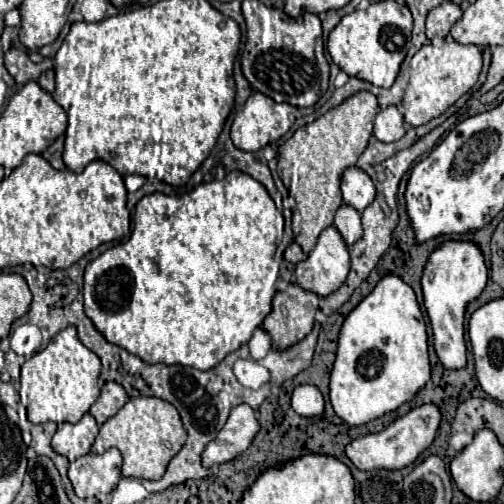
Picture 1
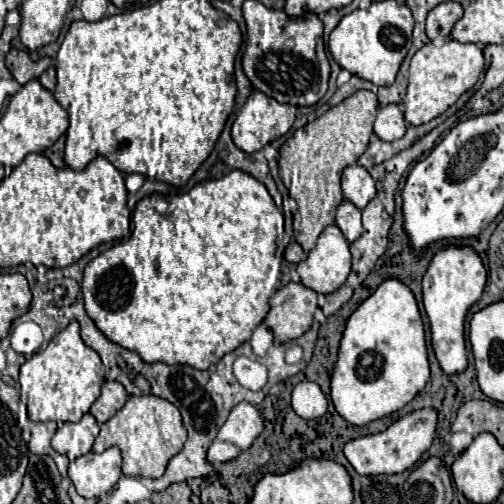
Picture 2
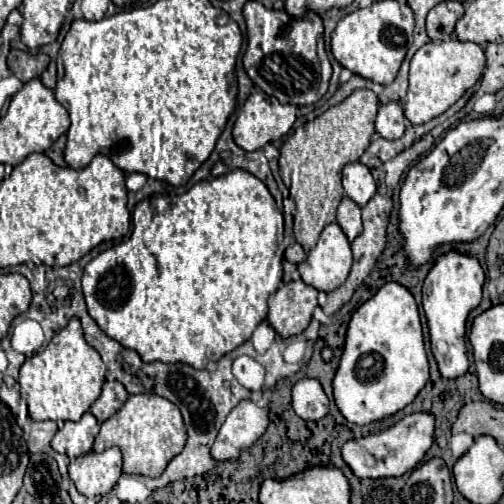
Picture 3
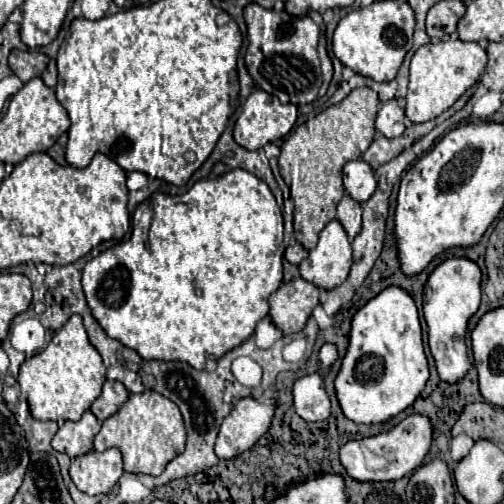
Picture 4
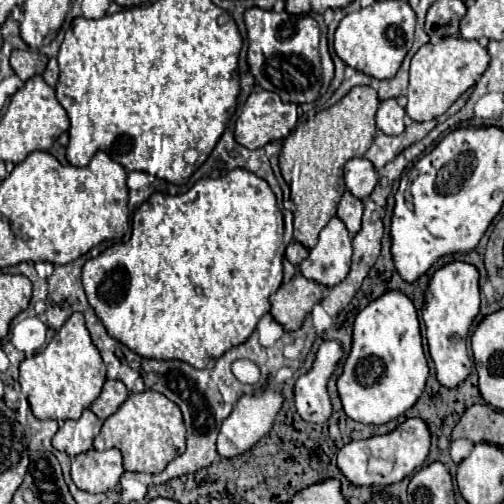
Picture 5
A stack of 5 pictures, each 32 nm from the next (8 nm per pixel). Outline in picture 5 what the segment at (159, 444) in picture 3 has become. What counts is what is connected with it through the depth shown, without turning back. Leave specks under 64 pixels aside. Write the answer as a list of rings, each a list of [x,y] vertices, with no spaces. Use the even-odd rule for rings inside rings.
[[[144,390],[140,394],[130,394],[128,400],[110,418],[106,418],[100,434],[94,439],[93,447],[104,451],[116,446],[124,456],[126,470],[158,474],[166,468],[168,462],[172,462],[186,450],[184,436],[186,428],[180,408],[164,394]]]

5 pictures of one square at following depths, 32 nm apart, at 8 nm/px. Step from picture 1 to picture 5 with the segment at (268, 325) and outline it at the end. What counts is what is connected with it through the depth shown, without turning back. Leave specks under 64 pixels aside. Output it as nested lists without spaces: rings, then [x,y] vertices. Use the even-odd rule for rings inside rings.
[[[296,274],[288,284],[282,284],[278,292],[270,296],[272,310],[276,322],[284,326],[284,330],[296,330],[302,326],[304,316],[312,310],[314,304],[322,300],[322,286],[314,280]]]

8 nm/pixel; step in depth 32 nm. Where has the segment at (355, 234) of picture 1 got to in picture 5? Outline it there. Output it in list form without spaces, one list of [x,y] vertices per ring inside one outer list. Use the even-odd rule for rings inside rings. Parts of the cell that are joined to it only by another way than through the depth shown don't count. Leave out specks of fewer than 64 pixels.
[[[344,192],[340,204],[338,204],[338,218],[346,224],[350,236],[354,236],[360,230],[360,220],[362,220],[364,204],[360,198],[352,196],[352,192]]]

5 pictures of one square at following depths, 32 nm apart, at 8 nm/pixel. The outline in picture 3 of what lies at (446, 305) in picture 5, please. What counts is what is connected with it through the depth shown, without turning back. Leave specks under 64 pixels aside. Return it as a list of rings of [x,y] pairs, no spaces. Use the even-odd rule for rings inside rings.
[[[456,252],[438,256],[436,264],[432,266],[432,270],[424,280],[422,308],[430,328],[430,348],[438,362],[438,370],[442,378],[456,380],[458,376],[466,374],[466,370],[470,368],[466,342],[464,342],[466,320],[468,320],[468,314],[480,304],[482,284],[484,284],[484,270],[480,268],[478,258],[456,254]]]

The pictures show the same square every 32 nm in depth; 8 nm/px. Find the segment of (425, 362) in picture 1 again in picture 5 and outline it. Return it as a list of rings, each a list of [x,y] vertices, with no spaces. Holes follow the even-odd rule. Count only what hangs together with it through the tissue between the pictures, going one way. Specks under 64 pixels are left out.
[[[390,290],[356,316],[352,352],[338,378],[338,394],[344,412],[362,424],[386,424],[416,404],[424,392],[426,378],[428,362],[422,348],[416,308],[408,296]]]

